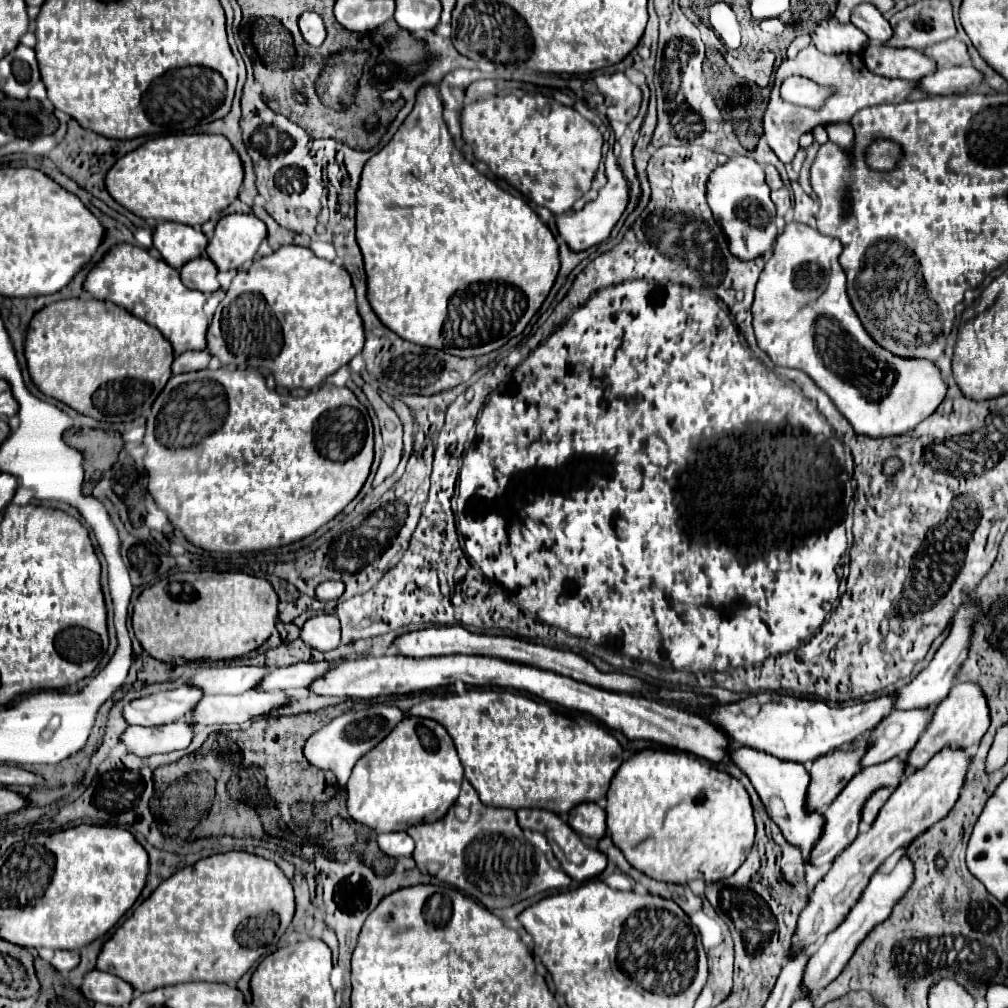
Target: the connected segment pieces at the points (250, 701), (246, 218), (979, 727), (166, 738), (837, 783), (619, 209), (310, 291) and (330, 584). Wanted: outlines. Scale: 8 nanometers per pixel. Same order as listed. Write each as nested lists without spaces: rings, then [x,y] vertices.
[[[248,690],[240,696],[204,696],[198,706],[190,712],[190,722],[198,724],[242,724],[254,716],[266,714],[266,710],[278,710],[290,704],[290,696],[280,696],[280,692],[256,692]]]
[[[230,214],[218,222],[214,230],[214,238],[208,242],[206,254],[214,260],[219,272],[243,268],[252,262],[258,246],[266,236],[268,236],[266,224],[258,220],[254,214]]]
[[[968,682],[968,684],[954,684],[952,692],[938,704],[934,710],[934,716],[928,724],[928,728],[922,732],[920,740],[916,742],[916,748],[906,754],[904,764],[908,764],[908,770],[922,768],[922,764],[928,764],[928,760],[944,748],[944,744],[952,744],[952,748],[964,748],[970,750],[974,744],[980,742],[984,732],[988,730],[988,706],[986,698],[980,692],[978,684]]]
[[[188,720],[176,724],[164,724],[160,728],[130,726],[122,734],[122,744],[126,744],[128,750],[136,756],[152,756],[152,754],[164,754],[188,748],[194,734],[196,728],[192,728]]]
[[[862,738],[852,742],[848,748],[838,748],[810,764],[808,772],[812,780],[808,786],[808,812],[818,812],[832,804],[832,800],[842,792],[850,778],[860,770],[858,760],[866,748],[868,742]]]
[[[608,152],[606,156],[606,176],[608,176],[608,182],[606,186],[598,192],[598,198],[594,202],[588,202],[582,210],[578,212],[572,212],[568,216],[558,216],[556,218],[556,224],[558,224],[558,232],[560,236],[566,240],[566,244],[570,246],[570,250],[574,252],[580,252],[580,250],[588,250],[592,248],[594,244],[600,244],[604,242],[612,228],[616,226],[616,222],[620,220],[620,216],[624,214],[626,206],[628,206],[628,200],[630,200],[630,186],[628,186],[628,180],[616,160],[616,156],[612,152]]]
[[[284,246],[234,276],[224,300],[218,304],[206,340],[208,350],[230,368],[270,368],[284,388],[312,388],[362,352],[364,326],[350,274],[334,262],[318,258],[310,248]]]
[[[328,580],[316,588],[316,596],[322,600],[338,600],[344,594],[344,582]]]

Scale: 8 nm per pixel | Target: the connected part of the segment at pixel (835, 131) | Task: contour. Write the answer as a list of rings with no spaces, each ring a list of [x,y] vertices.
[[[830,124],[826,128],[826,132],[828,132],[828,138],[832,142],[836,142],[838,146],[842,146],[842,148],[850,148],[852,146],[854,132],[852,132],[850,124]]]

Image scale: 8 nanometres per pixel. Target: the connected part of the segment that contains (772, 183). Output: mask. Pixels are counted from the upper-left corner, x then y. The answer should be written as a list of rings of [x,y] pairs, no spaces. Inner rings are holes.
[[[766,166],[766,182],[768,182],[771,191],[778,190],[784,185],[778,170],[774,166]]]

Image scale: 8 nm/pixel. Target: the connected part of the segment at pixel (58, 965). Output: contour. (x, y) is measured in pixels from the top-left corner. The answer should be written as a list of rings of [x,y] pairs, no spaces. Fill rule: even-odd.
[[[56,950],[56,954],[50,960],[50,964],[60,974],[68,974],[70,970],[76,968],[76,964],[80,964],[80,952],[76,952],[76,950]]]

